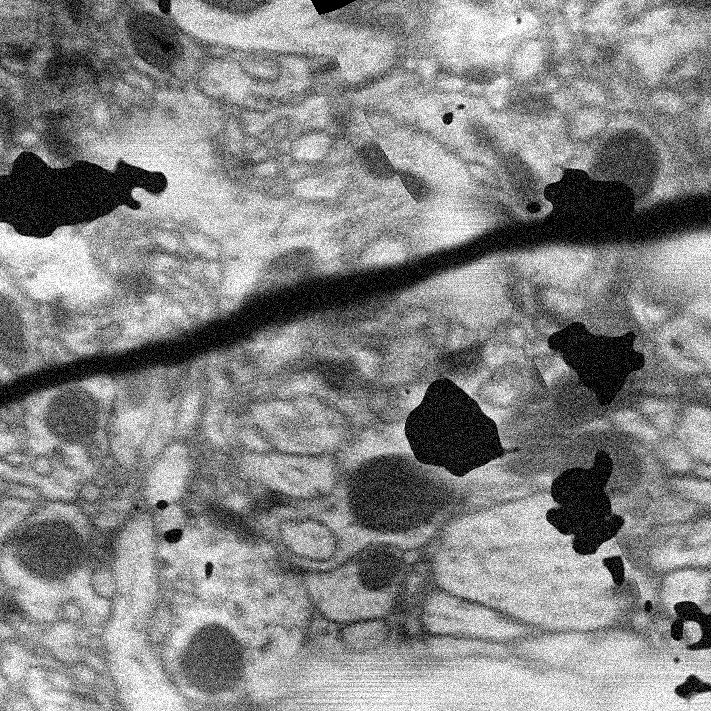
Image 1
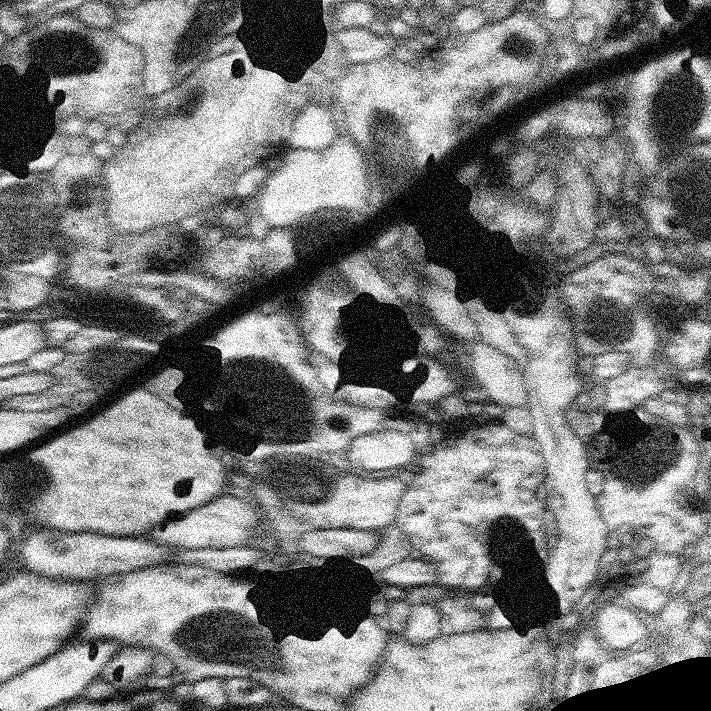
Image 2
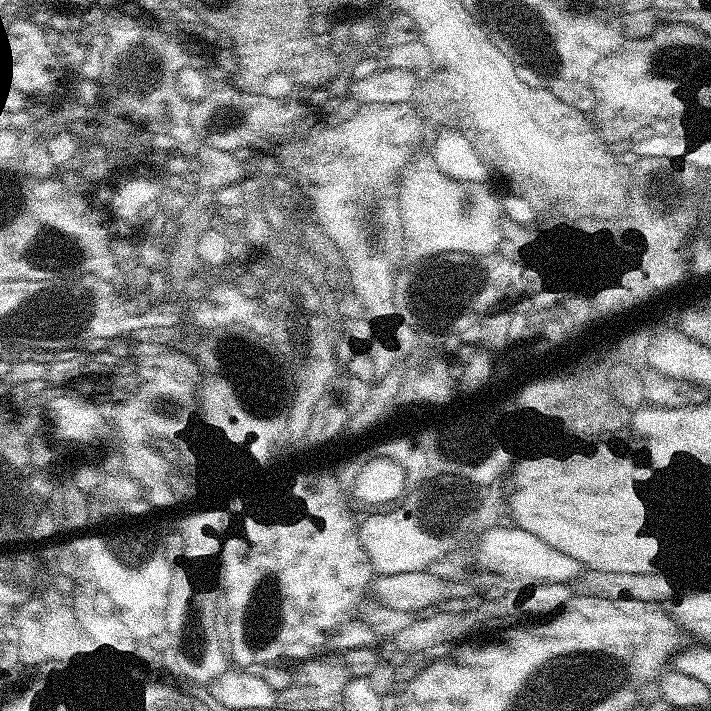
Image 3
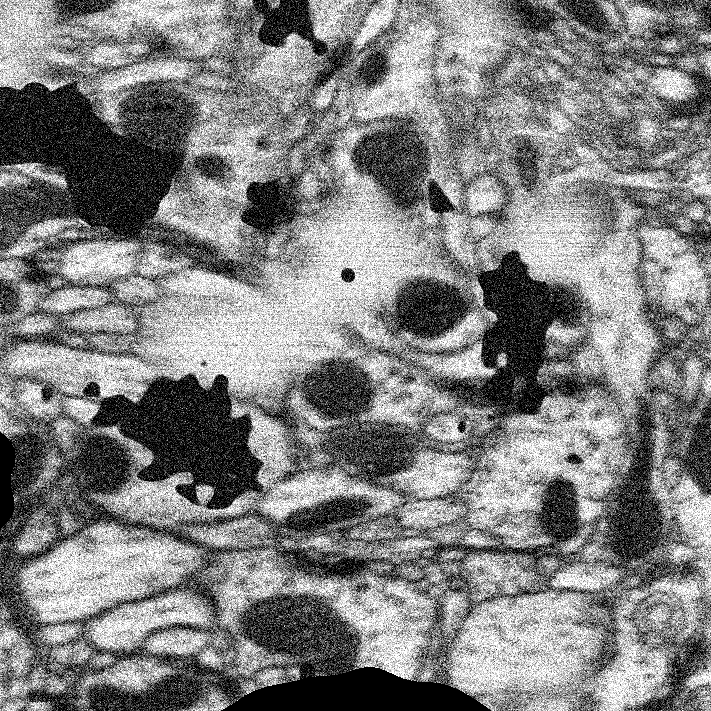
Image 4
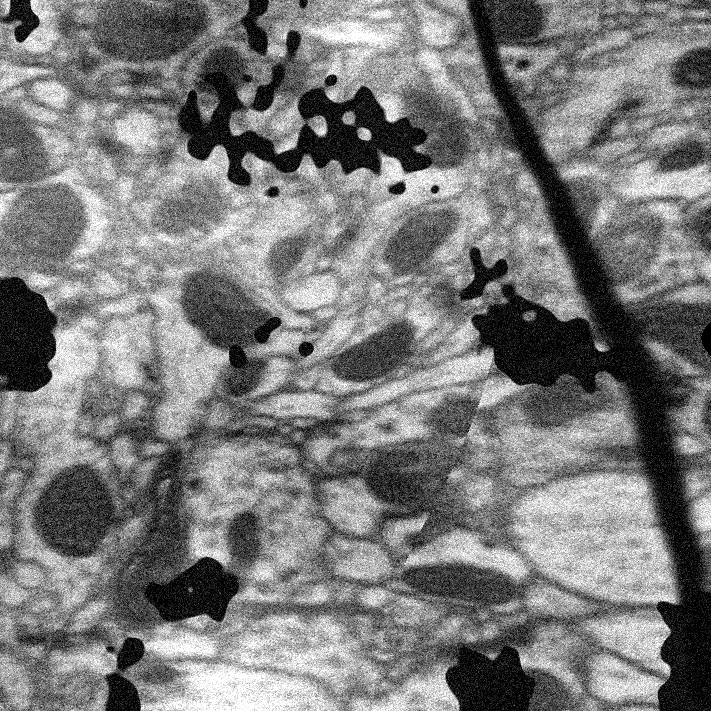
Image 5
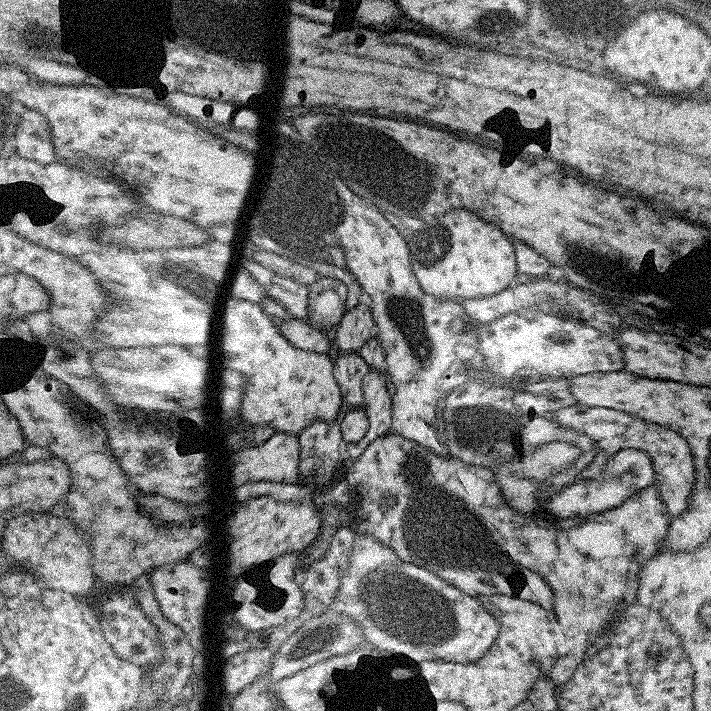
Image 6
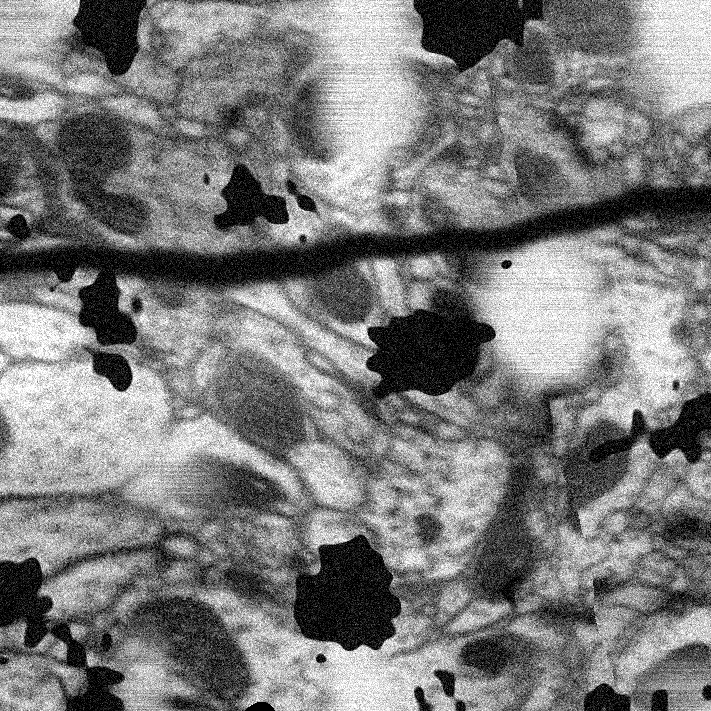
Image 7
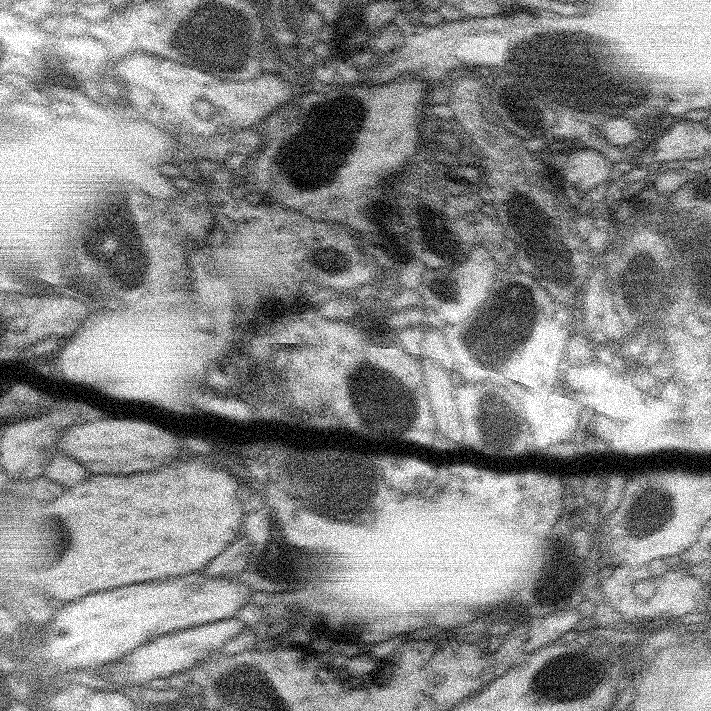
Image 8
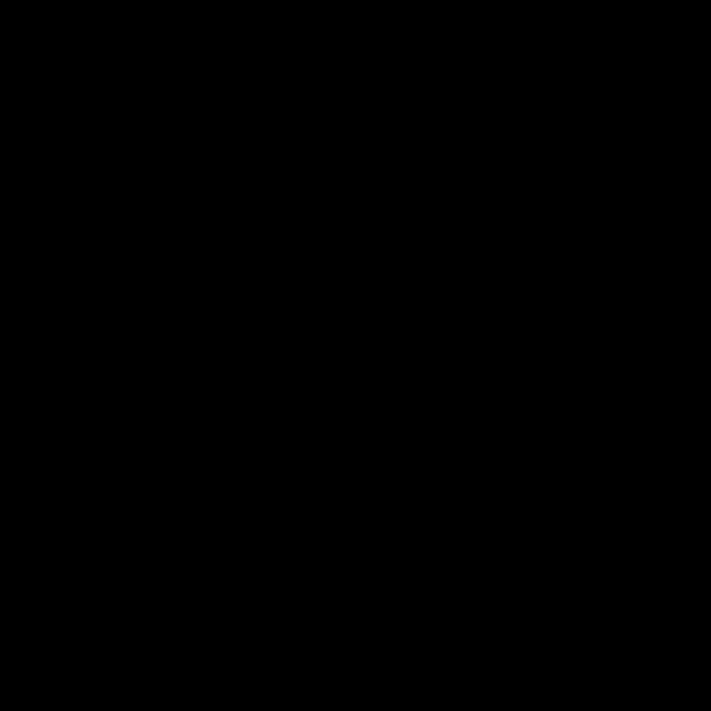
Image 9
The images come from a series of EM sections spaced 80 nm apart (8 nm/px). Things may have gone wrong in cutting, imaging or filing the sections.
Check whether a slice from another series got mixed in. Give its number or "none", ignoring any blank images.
6

